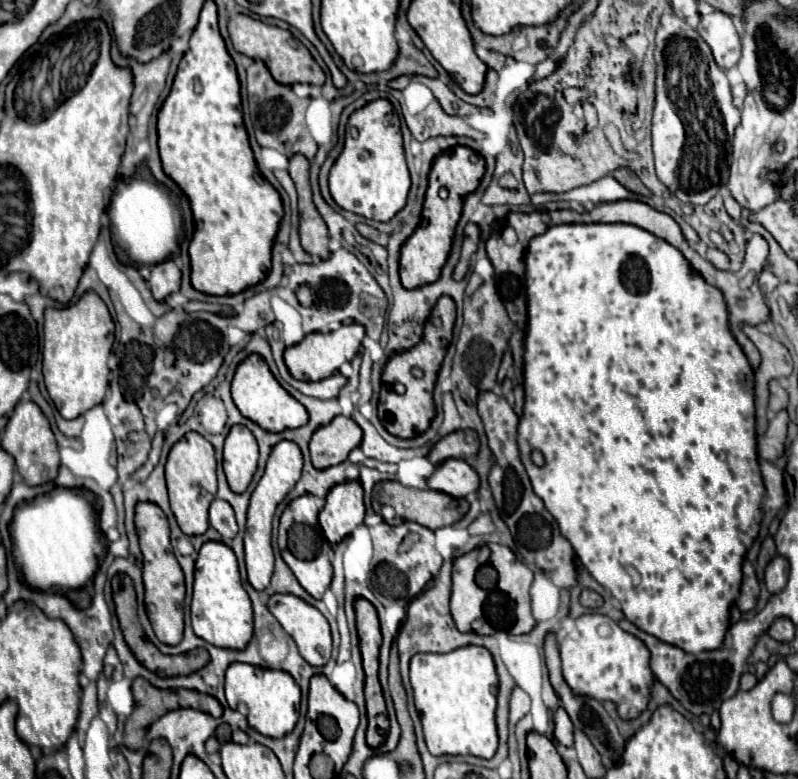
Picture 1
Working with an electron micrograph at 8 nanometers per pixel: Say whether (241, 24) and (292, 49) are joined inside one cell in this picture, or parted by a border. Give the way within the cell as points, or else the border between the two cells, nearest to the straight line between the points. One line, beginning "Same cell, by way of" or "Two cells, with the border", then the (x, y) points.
Same cell, by way of (265, 34)

